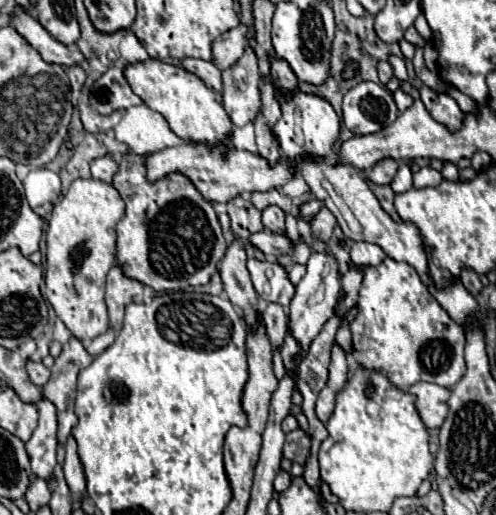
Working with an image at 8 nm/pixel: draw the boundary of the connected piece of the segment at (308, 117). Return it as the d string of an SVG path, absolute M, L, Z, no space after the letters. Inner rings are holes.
M276 89L276 97L278 103L282 107L282 117L270 127L272 135L278 139L280 151L286 159L290 159L294 163L294 167L298 169L298 173L306 179L306 183L310 185L310 191L314 197L322 199L326 203L326 207L336 215L340 229L344 231L344 235L352 241L368 241L368 243L376 243L384 249L384 253L396 261L406 261L410 263L418 273L420 279L428 285L428 289L432 291L432 295L438 299L438 303L448 311L448 315L456 321L456 323L464 323L468 315L478 315L478 303L476 297L472 297L460 283L454 283L446 289L436 289L432 285L432 279L428 277L428 263L426 263L426 253L422 249L422 239L418 235L418 229L414 225L396 225L390 215L380 207L378 199L374 197L374 193L370 191L366 179L360 175L360 171L354 165L342 165L340 157L334 149L336 139L340 137L340 117L334 111L334 107L330 105L330 101L322 99L320 95L312 95L312 93L304 93L300 89L282 93L280 89ZM338 199L342 199L348 209L352 211L352 215L356 217L356 221L362 225L362 233L352 233L346 219L342 217L340 209L338 209Z

